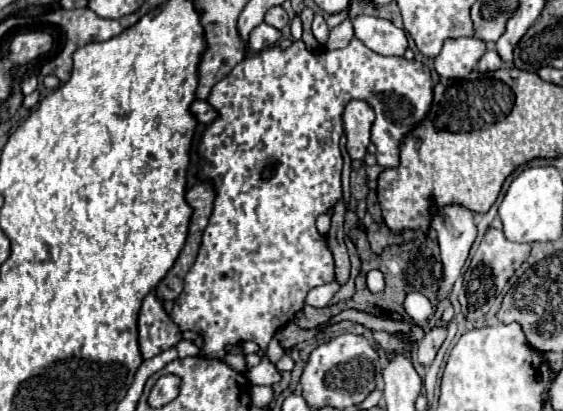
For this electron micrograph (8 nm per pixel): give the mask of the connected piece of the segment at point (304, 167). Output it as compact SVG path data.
M353 38L345 48L333 50L333 52L327 52L327 50L309 52L303 42L293 42L291 48L287 48L287 50L281 50L279 46L271 46L253 56L247 56L239 66L233 68L233 72L227 78L223 78L219 84L215 84L207 102L211 102L211 106L219 112L219 118L207 126L201 146L199 146L201 164L203 164L201 176L215 186L215 194L217 194L215 208L209 218L209 226L203 232L199 256L197 256L193 268L187 272L185 288L183 288L181 296L175 300L175 306L171 310L171 318L173 318L173 322L177 322L177 326L181 330L193 330L193 332L201 332L205 336L205 344L201 348L203 356L223 358L225 344L235 344L235 342L245 342L245 340L255 340L261 348L265 348L269 344L269 340L273 338L273 334L277 332L277 328L281 328L283 324L293 320L293 316L305 306L305 296L311 288L335 282L333 254L329 250L327 238L323 234L319 234L319 230L315 228L315 220L317 220L317 214L327 212L341 198L341 166L343 166L343 162L339 162L339 130L343 130L343 110L349 104L349 98L367 100L369 106L375 110L377 118L373 124L373 144L377 146L377 154L375 154L377 164L381 168L395 168L395 166L399 166L399 146L401 146L403 138L407 138L407 134L411 130L415 130L415 126L419 122L423 122L423 118L427 116L427 110L431 110L431 98L433 98L431 90L433 90L431 72L423 62L375 54L357 38Z

